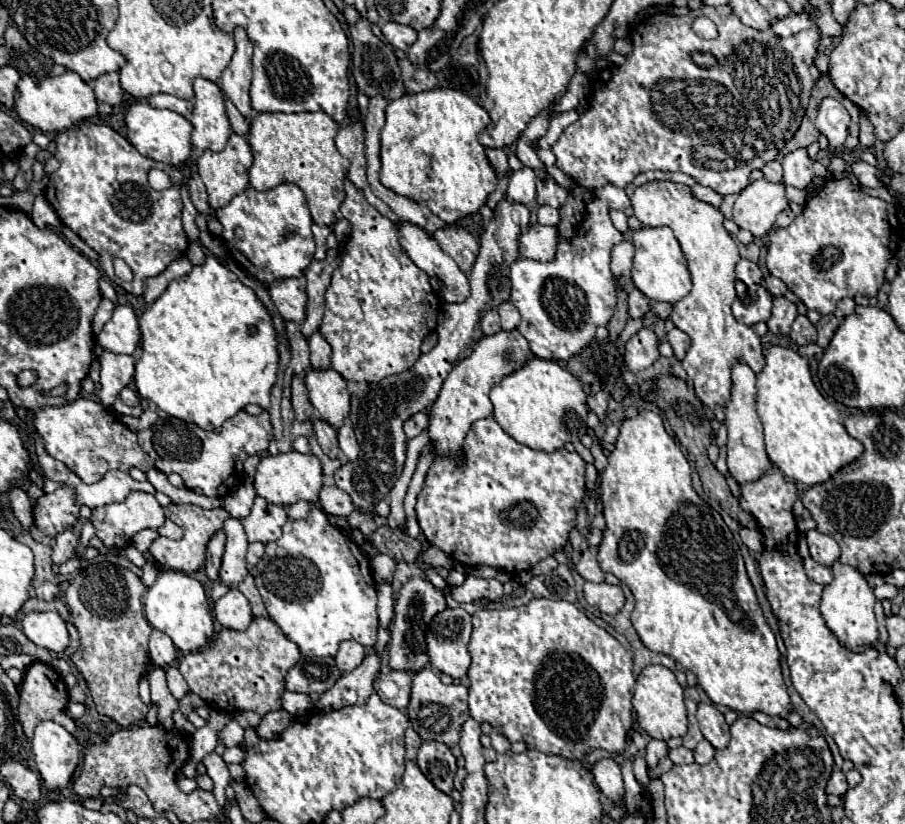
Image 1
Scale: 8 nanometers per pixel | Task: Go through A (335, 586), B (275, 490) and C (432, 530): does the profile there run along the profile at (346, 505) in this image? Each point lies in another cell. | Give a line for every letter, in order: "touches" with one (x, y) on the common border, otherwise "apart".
A: touches (322, 509)
B: touches (319, 495)
C: apart

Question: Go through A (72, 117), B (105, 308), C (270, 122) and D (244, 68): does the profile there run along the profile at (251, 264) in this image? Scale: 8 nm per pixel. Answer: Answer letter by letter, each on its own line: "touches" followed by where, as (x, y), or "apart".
A: apart
B: apart
C: touches (296, 186)
D: apart

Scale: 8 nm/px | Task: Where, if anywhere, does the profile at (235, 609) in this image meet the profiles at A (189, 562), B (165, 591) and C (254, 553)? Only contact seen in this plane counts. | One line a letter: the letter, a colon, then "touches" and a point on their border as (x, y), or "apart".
A: apart
B: touches (212, 613)
C: apart

